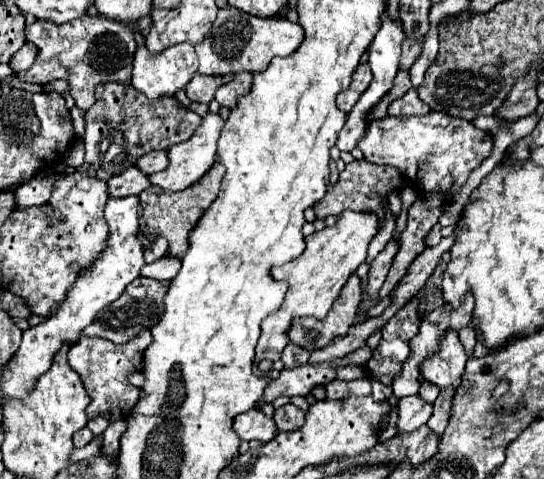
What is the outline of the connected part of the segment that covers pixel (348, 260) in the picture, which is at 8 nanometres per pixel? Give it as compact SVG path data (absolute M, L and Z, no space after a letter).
M344 211L338 215L334 227L326 227L306 237L306 249L300 257L272 267L272 277L278 281L288 281L288 291L282 307L266 317L261 323L260 343L256 346L255 362L263 359L278 361L284 347L290 343L288 327L292 327L294 319L300 317L316 317L324 319L340 295L342 285L348 277L366 261L366 249L370 239L378 233L378 219L372 213L352 213Z

